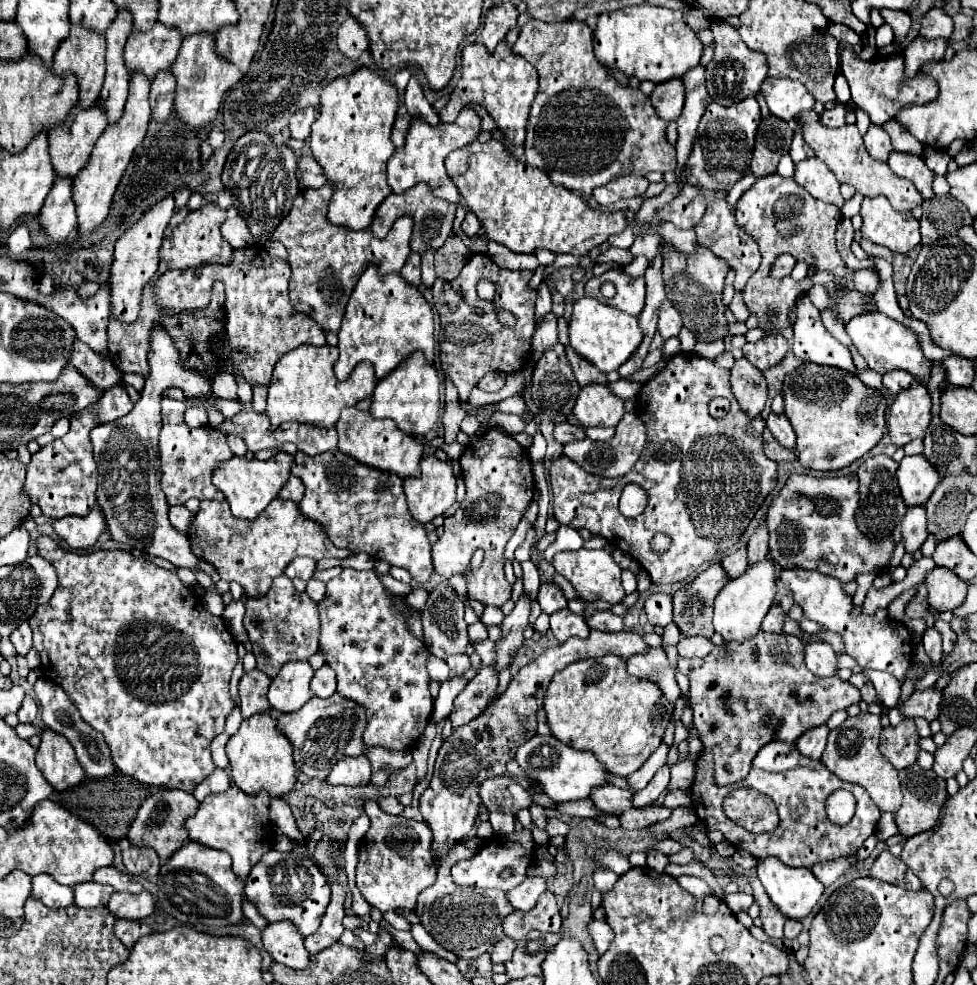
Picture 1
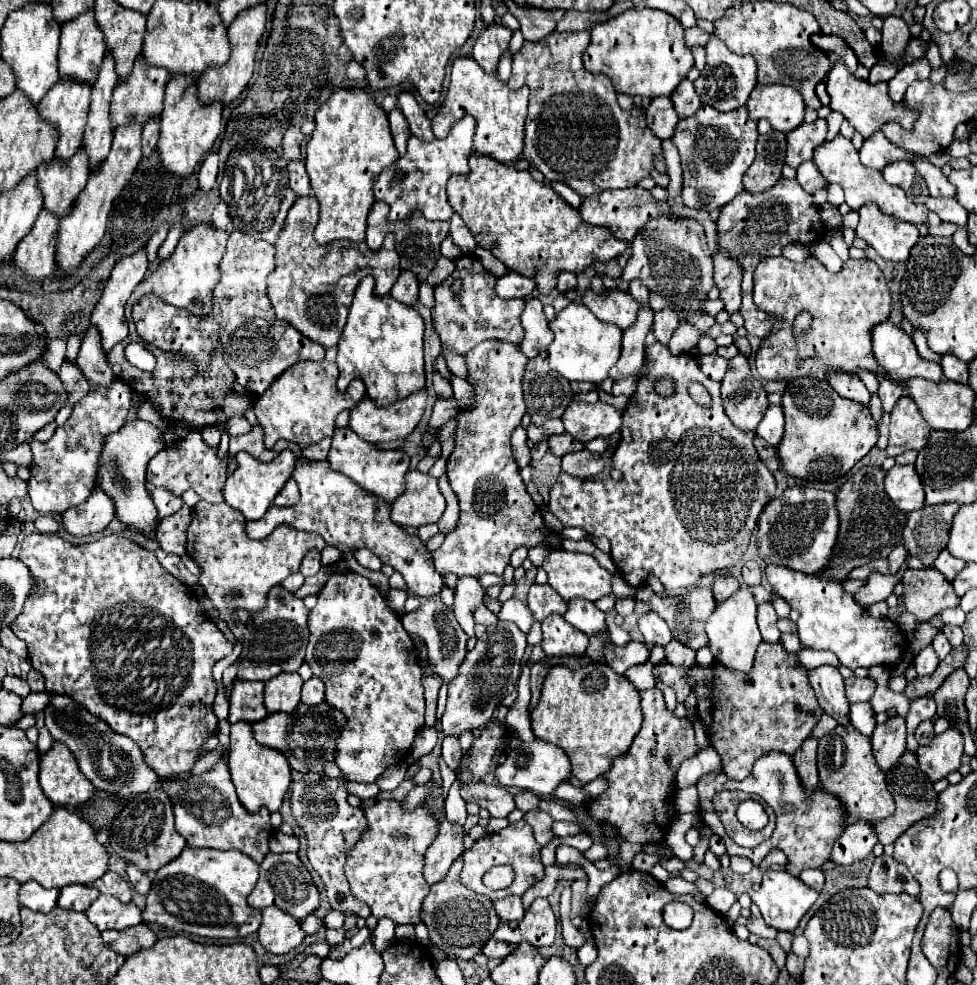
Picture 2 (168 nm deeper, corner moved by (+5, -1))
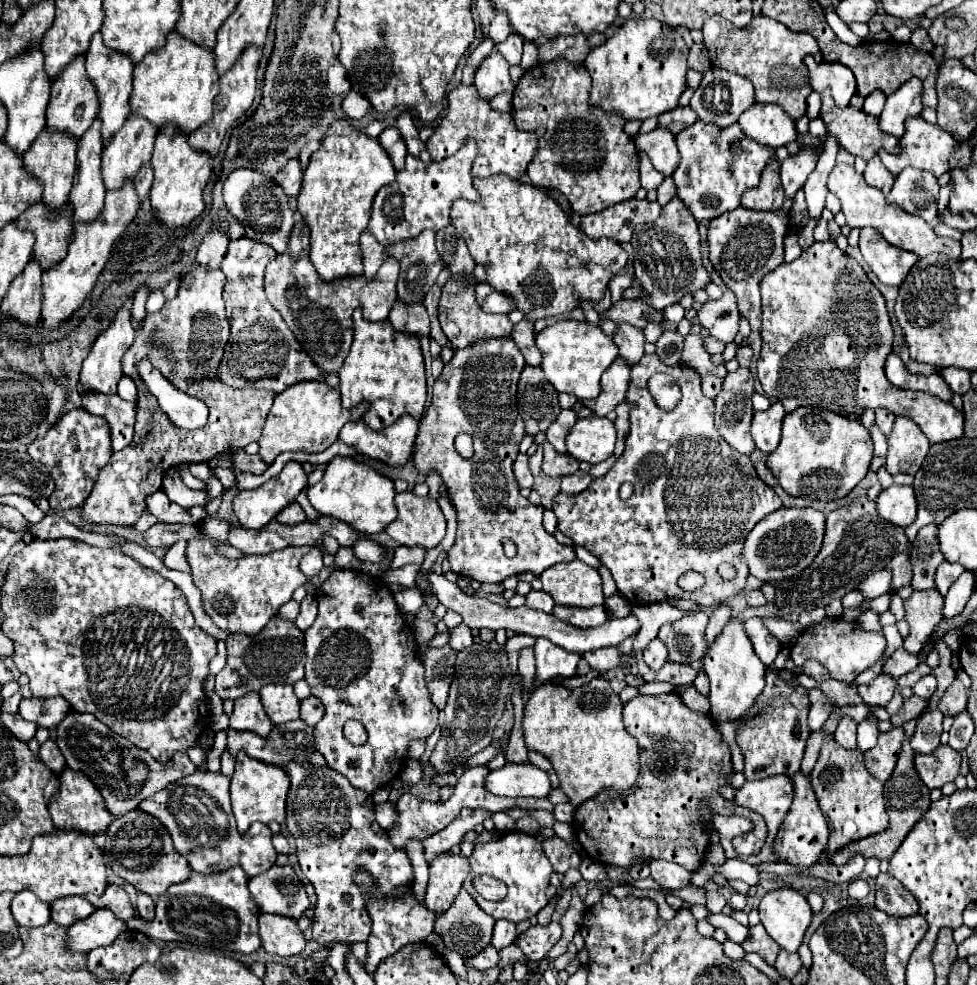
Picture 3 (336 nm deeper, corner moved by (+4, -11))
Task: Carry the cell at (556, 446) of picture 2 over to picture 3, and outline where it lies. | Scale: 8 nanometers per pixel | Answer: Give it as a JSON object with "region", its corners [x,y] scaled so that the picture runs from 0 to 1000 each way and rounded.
{"region":[[[558,449],[558,451],[556,451],[554,477],[556,477],[560,483],[574,485],[574,483],[580,483],[580,481],[591,479],[591,477],[593,477],[593,469],[586,467],[586,463],[582,463],[582,461],[570,463],[570,459],[566,457],[566,453],[564,453],[562,449]]]}

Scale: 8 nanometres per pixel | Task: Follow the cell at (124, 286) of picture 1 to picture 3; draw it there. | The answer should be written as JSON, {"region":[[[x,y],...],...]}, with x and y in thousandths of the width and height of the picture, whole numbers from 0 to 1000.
{"region":[[[130,307],[118,321],[118,327],[99,343],[99,347],[95,349],[91,361],[85,368],[85,376],[83,376],[83,394],[85,398],[99,398],[99,400],[120,400],[120,388],[126,382],[126,374],[124,374],[124,363],[126,359],[132,355],[132,351],[138,345],[138,335],[134,329],[134,307]]]}

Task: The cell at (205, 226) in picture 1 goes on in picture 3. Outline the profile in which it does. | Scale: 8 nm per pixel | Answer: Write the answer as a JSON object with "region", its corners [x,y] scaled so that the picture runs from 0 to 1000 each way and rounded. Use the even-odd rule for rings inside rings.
{"region":[[[202,270],[200,278],[185,282],[183,296],[177,305],[169,307],[165,317],[153,319],[146,333],[140,335],[136,351],[126,361],[126,376],[142,394],[140,428],[134,451],[116,461],[112,471],[103,475],[95,499],[85,512],[85,526],[97,532],[138,532],[148,520],[148,504],[165,495],[167,481],[187,469],[214,469],[224,461],[238,461],[267,443],[269,428],[279,410],[281,398],[259,396],[259,400],[230,400],[232,392],[224,388],[224,370],[230,349],[234,345],[234,325],[230,321],[230,307],[226,303],[230,278],[214,270]],[[153,361],[155,370],[179,390],[185,398],[208,406],[214,414],[214,426],[204,437],[179,435],[169,418],[163,414],[161,404],[150,396],[140,378],[140,368]]]}

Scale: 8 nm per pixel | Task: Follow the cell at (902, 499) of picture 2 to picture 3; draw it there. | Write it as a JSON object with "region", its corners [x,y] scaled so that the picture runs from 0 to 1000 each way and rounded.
{"region":[[[918,493],[904,497],[898,506],[898,520],[904,528],[928,536],[939,524],[939,508],[932,493]]]}

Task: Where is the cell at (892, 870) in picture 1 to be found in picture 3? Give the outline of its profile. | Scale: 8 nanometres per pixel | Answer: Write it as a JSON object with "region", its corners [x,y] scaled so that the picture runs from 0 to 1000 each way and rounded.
{"region":[[[908,885],[898,889],[898,908],[896,910],[898,910],[896,920],[910,930],[926,932],[926,930],[934,930],[941,926],[939,914],[924,902],[922,895],[918,895]]]}

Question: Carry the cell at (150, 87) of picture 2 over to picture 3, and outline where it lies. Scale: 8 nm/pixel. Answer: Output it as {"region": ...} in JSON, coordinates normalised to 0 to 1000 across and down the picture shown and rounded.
{"region":[[[132,118],[130,120],[126,130],[107,148],[105,158],[103,158],[103,177],[105,177],[107,193],[124,191],[124,187],[128,183],[136,183],[138,181],[142,171],[148,169],[155,162],[159,138],[161,138],[161,130],[157,130],[157,126],[153,126],[148,120],[144,120],[144,118]]]}

